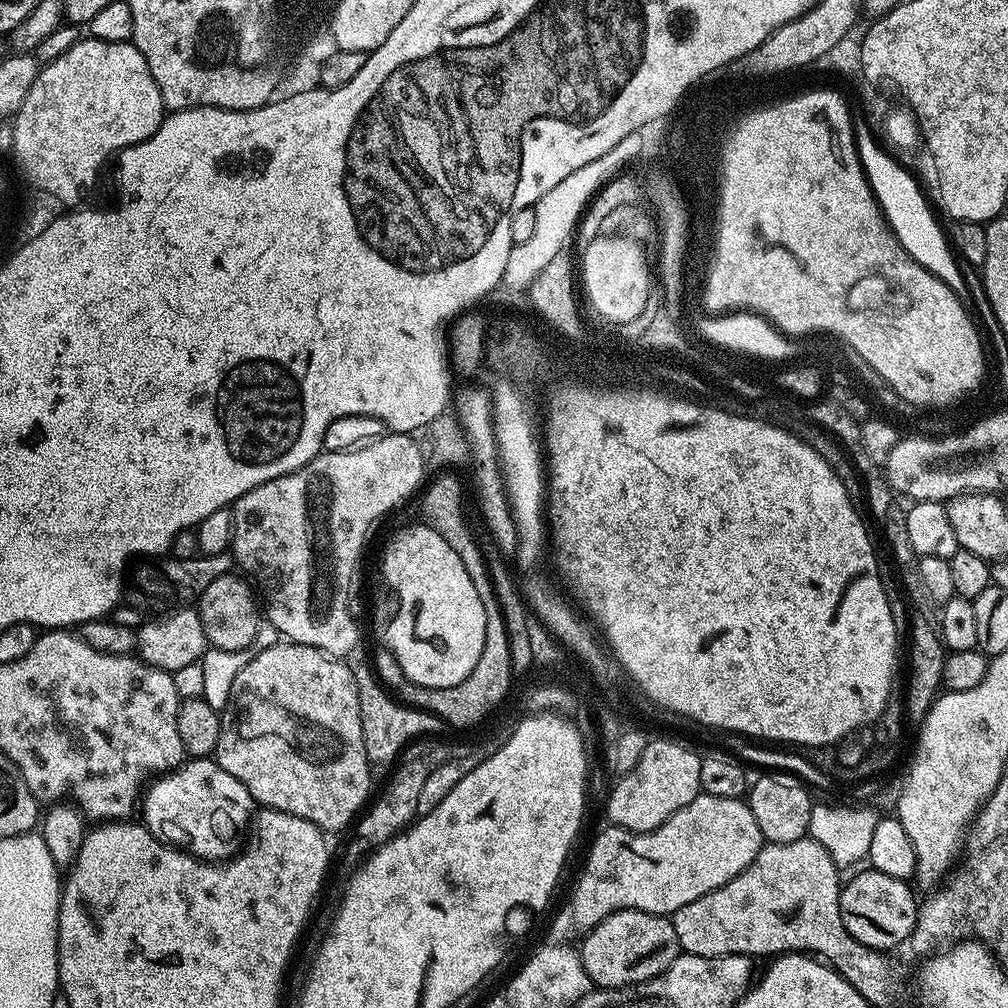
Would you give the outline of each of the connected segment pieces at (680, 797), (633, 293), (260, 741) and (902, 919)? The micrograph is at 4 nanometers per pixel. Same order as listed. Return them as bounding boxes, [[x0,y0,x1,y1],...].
[[608,739,701,832],[582,234,650,321],[214,642,374,834],[840,871,918,950]]

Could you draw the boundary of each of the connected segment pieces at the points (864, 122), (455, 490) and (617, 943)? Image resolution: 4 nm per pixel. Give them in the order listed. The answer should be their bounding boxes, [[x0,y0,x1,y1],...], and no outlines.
[[852,115,976,314],[374,473,514,729],[578,908,682,989]]

